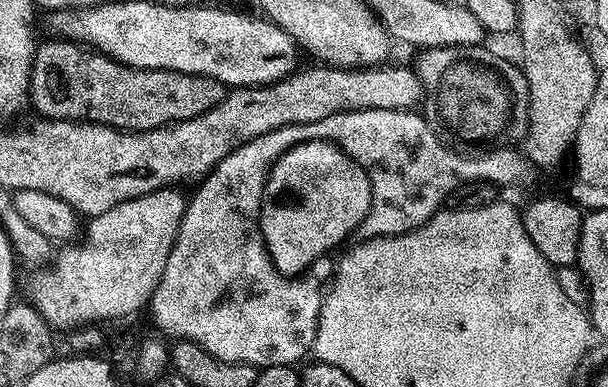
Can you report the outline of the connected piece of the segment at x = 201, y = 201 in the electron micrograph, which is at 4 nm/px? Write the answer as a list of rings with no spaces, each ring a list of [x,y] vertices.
[[[367,109],[335,113],[331,117],[323,117],[323,121],[271,129],[271,133],[255,137],[255,141],[247,141],[223,157],[223,161],[219,161],[196,184],[197,192],[188,196],[171,257],[167,257],[167,269],[163,269],[163,277],[151,300],[151,312],[159,329],[157,331],[166,331],[173,335],[174,340],[189,339],[192,343],[198,343],[219,361],[246,363],[258,369],[297,365],[305,354],[308,356],[312,352],[317,336],[317,322],[321,316],[322,292],[317,292],[316,285],[309,277],[279,274],[265,251],[265,238],[261,235],[261,198],[269,170],[276,165],[279,157],[283,157],[283,153],[290,151],[297,143],[305,143],[308,139],[328,139],[342,147],[359,166],[364,167],[373,190],[373,200],[364,226],[373,227],[372,234],[376,237],[405,235],[421,227],[442,210],[444,203],[441,202],[460,183],[498,183],[501,187],[509,187],[512,183],[524,181],[530,164],[520,150],[517,152],[512,146],[497,145],[480,153],[460,155],[452,151],[457,149],[438,134],[426,116],[424,119],[417,113],[413,109]]]

